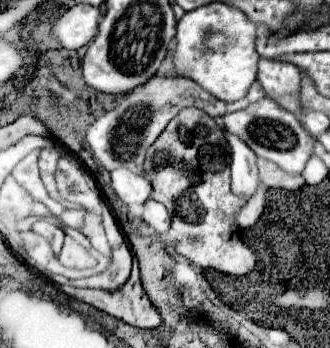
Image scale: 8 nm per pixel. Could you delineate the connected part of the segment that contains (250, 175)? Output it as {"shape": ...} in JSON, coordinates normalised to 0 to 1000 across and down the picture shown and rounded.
{"shape":[[[685,379],[685,402],[697,420],[697,483],[703,483],[703,546],[715,557],[739,557],[758,569],[782,534],[782,483],[776,443],[739,414],[721,391]]]}

